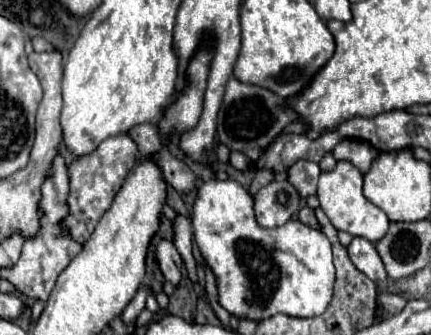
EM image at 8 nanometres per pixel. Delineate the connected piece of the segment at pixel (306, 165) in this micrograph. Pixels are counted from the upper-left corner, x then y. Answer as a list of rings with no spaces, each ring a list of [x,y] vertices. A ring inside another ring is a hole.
[[[299,159],[289,167],[289,177],[287,181],[299,191],[301,197],[307,195],[315,195],[317,191],[317,179],[319,179],[319,165],[315,161],[307,161],[307,159]]]

